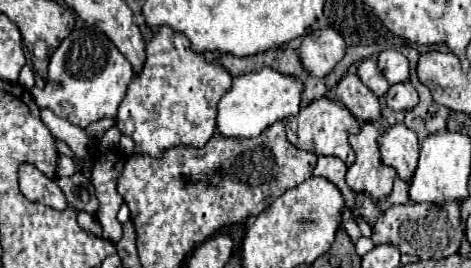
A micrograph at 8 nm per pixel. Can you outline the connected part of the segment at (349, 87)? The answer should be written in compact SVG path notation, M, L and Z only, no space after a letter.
M348 74L342 78L336 96L360 122L380 120L378 98L360 82L360 78L356 78L356 74Z

